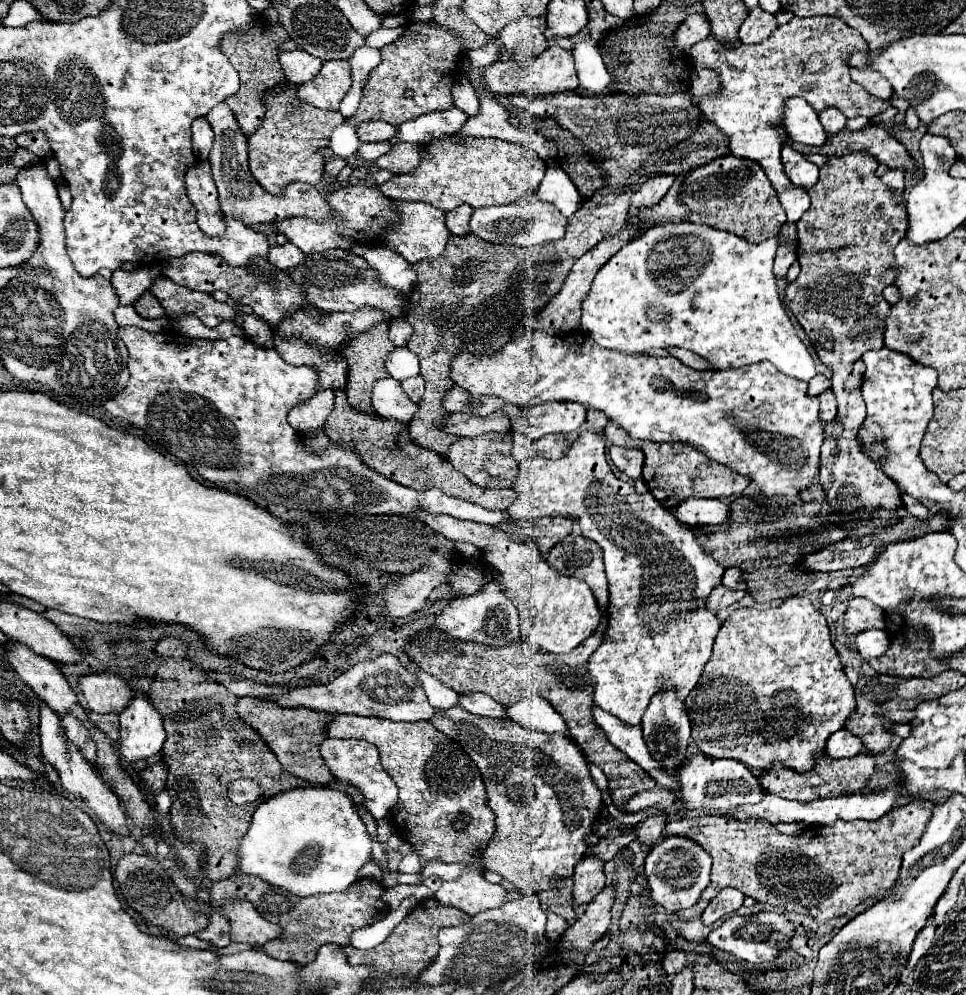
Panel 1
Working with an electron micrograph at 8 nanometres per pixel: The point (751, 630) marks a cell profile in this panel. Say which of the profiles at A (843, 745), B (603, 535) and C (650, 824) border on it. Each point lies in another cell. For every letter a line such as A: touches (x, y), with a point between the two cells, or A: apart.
A: touches (828, 738)
B: touches (707, 662)
C: apart

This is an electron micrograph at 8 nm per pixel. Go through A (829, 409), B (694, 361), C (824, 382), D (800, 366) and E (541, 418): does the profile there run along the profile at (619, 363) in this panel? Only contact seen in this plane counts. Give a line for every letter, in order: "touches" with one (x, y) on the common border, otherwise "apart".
A: touches (818, 411)
B: touches (686, 364)
C: touches (809, 394)
D: touches (759, 362)
E: touches (554, 401)

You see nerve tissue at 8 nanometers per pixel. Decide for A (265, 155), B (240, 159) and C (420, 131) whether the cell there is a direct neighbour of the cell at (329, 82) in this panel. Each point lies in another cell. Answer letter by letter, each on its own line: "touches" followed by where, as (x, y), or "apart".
A: touches (312, 104)
B: apart
C: apart

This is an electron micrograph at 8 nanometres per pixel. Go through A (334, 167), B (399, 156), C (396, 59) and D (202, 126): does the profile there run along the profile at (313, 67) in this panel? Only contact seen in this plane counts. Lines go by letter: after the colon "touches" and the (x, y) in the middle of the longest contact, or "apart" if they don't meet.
A: apart
B: apart
C: apart
D: apart

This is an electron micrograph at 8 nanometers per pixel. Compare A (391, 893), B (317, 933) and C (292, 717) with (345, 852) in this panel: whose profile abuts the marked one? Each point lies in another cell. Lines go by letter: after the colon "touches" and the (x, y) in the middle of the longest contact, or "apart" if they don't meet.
A: apart
B: touches (291, 892)
C: touches (319, 785)

